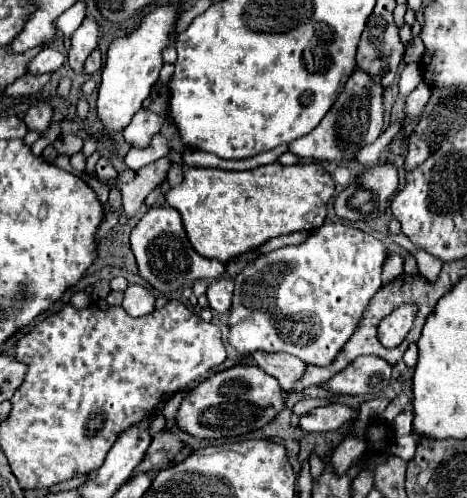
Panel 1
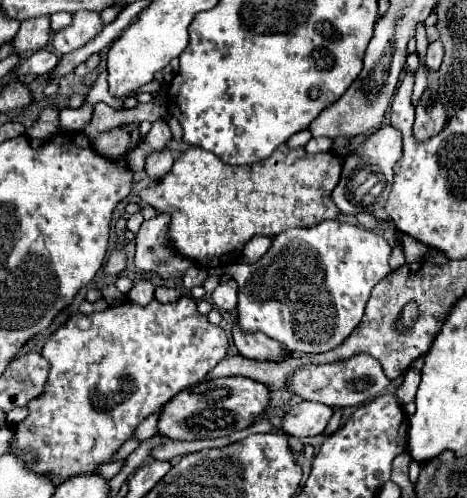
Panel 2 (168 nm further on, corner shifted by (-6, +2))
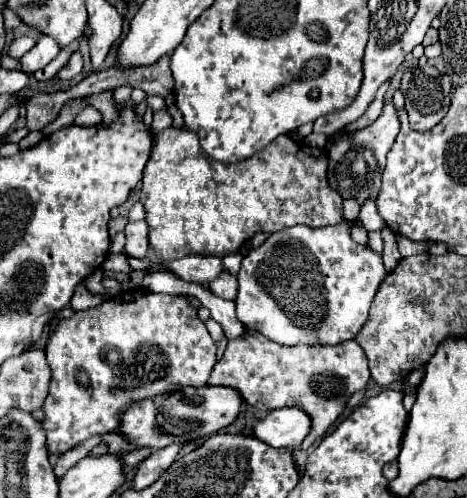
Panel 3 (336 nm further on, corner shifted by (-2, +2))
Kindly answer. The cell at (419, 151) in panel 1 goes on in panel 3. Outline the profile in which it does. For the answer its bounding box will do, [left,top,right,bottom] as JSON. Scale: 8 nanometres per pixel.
[401,65,451,131]

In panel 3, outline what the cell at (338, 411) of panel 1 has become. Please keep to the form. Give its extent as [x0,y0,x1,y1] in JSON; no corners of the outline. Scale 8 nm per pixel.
[253,407,311,447]

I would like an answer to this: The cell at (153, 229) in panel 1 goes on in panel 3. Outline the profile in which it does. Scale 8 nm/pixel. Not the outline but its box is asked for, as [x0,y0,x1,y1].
[123,221,149,259]

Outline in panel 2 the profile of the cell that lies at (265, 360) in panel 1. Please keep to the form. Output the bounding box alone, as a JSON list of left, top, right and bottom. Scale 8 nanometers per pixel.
[233,325,287,361]

